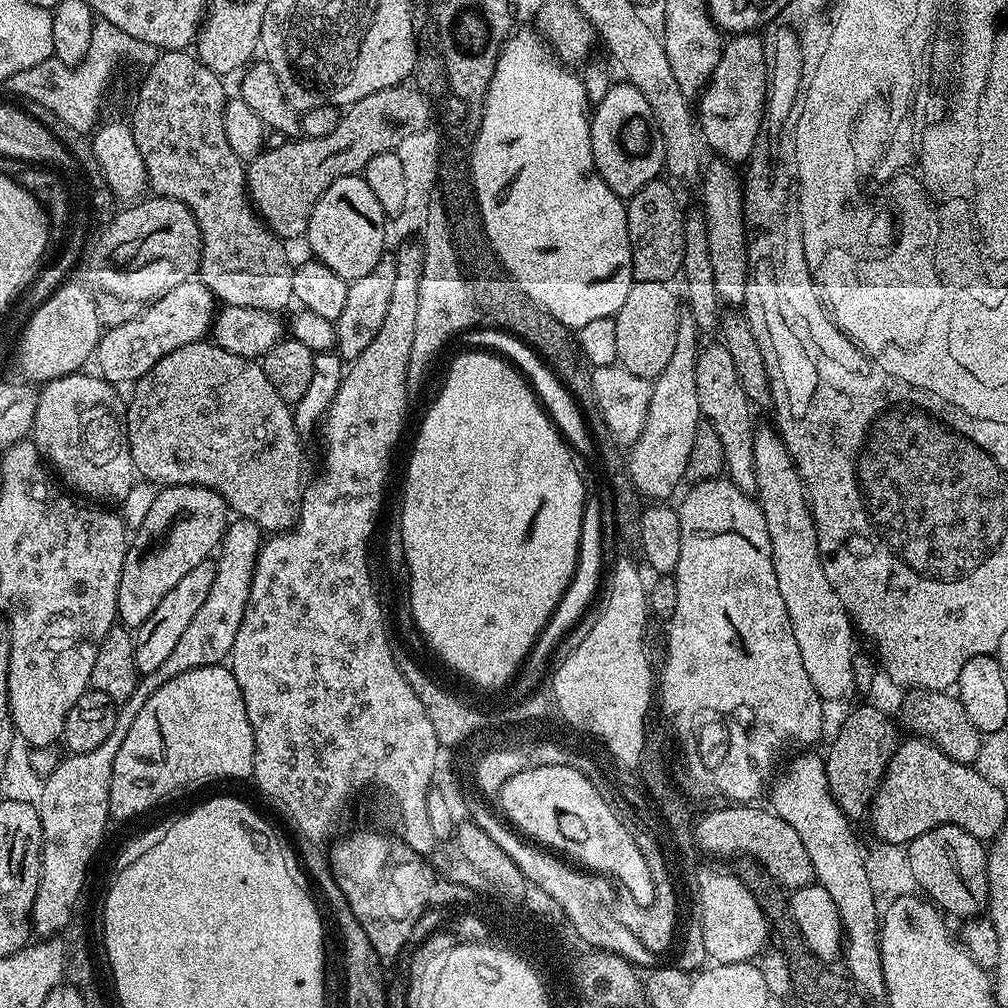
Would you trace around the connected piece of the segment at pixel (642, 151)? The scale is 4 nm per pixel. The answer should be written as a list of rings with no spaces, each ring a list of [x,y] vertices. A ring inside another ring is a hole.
[[[616,82],[608,89],[608,93],[602,102],[594,106],[590,119],[590,146],[594,150],[594,162],[598,174],[621,198],[630,198],[642,186],[646,186],[651,180],[657,179],[665,171],[664,147],[662,146],[662,134],[658,130],[658,122],[654,118],[654,110],[650,110],[650,102],[642,98],[642,90],[638,90],[633,84]]]

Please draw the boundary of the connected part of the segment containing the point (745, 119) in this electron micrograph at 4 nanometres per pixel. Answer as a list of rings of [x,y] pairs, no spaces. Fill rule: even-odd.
[[[742,32],[733,35],[731,39],[725,43],[724,50],[720,55],[718,60],[718,66],[714,68],[714,74],[711,80],[708,81],[706,87],[704,87],[703,92],[700,93],[698,97],[698,103],[700,103],[700,108],[698,104],[698,132],[702,137],[703,143],[709,146],[715,151],[713,152],[717,157],[727,160],[731,164],[736,164],[742,159],[742,156],[748,152],[750,144],[753,144],[755,140],[760,139],[760,129],[764,127],[764,113],[766,111],[766,105],[768,103],[769,96],[769,75],[768,75],[768,55],[764,49],[764,36],[757,34],[756,32]]]

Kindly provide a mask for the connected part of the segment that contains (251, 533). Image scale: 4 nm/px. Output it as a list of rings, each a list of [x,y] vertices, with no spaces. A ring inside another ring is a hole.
[[[236,518],[229,523],[215,557],[214,586],[210,586],[206,602],[202,602],[198,614],[194,614],[190,626],[186,626],[178,646],[174,646],[174,651],[166,657],[162,666],[158,666],[158,670],[141,675],[130,698],[119,701],[113,730],[100,746],[85,753],[65,755],[56,769],[43,777],[41,784],[44,785],[40,788],[38,799],[42,826],[40,889],[32,907],[32,932],[38,934],[37,937],[55,937],[73,923],[72,911],[88,880],[88,867],[104,840],[104,831],[110,825],[108,803],[114,758],[118,758],[118,750],[122,742],[126,742],[126,734],[130,734],[130,726],[134,726],[134,718],[138,718],[150,694],[154,694],[154,690],[170,678],[186,674],[186,670],[224,664],[231,657],[234,638],[238,638],[238,626],[242,626],[242,614],[246,614],[246,602],[250,598],[256,555],[260,552],[261,543],[262,531],[254,521]]]

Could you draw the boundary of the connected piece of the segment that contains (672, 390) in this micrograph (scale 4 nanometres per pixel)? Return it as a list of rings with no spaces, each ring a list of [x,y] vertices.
[[[691,310],[681,311],[678,318],[678,342],[666,370],[651,381],[650,410],[646,410],[646,426],[630,445],[627,453],[628,473],[641,497],[664,502],[684,480],[686,462],[694,446],[694,434],[700,429],[702,417],[698,406],[698,382],[694,382],[696,359],[702,347],[702,333],[694,322]]]

